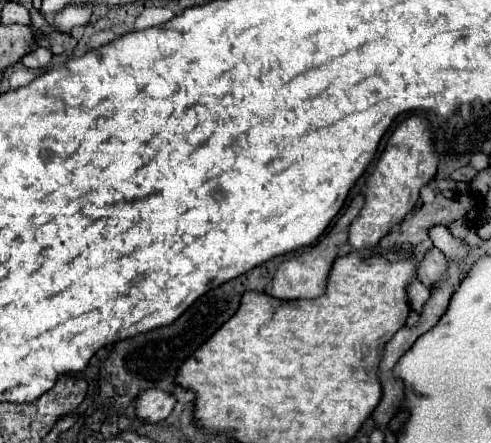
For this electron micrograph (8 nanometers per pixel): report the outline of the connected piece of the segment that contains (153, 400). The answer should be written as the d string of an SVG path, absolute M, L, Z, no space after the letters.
M146 390L136 398L136 416L148 424L162 422L174 408L176 400L168 392L162 390Z

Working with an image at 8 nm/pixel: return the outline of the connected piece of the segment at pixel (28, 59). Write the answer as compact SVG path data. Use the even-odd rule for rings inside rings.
M38 46L38 48L34 48L30 54L26 54L22 58L22 64L26 68L44 68L44 66L48 66L50 60L52 60L52 54L46 48Z

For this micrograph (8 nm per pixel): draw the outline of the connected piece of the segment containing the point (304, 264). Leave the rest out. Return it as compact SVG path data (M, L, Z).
M358 194L354 196L354 200L350 202L350 206L346 208L346 212L338 218L338 222L322 236L322 240L308 248L308 250L302 250L298 252L296 256L284 260L276 274L274 274L274 282L272 282L272 288L270 288L270 294L276 296L276 298L284 298L284 300L298 300L298 298L316 298L324 292L326 288L326 278L328 278L328 272L330 272L330 266L334 262L334 258L338 256L338 248L340 244L344 244L348 240L348 226L350 222L356 218L356 214L360 212L360 208L364 206L364 196Z

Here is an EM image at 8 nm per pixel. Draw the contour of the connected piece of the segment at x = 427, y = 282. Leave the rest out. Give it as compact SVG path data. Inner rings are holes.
M430 248L428 254L422 258L422 262L416 264L416 276L424 286L432 288L436 282L442 280L446 266L448 266L448 258L438 248Z

